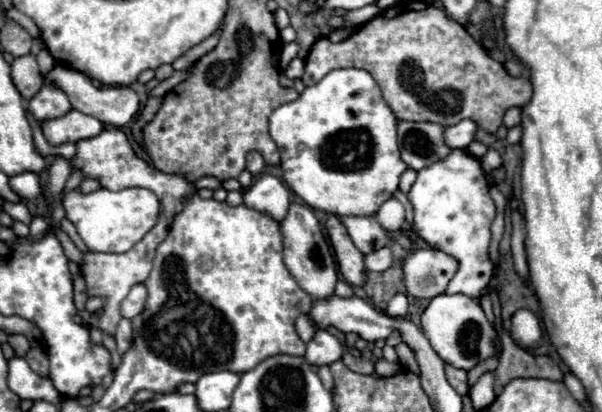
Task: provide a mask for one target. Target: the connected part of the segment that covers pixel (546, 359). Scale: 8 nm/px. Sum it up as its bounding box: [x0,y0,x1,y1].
[487,286,562,394]

